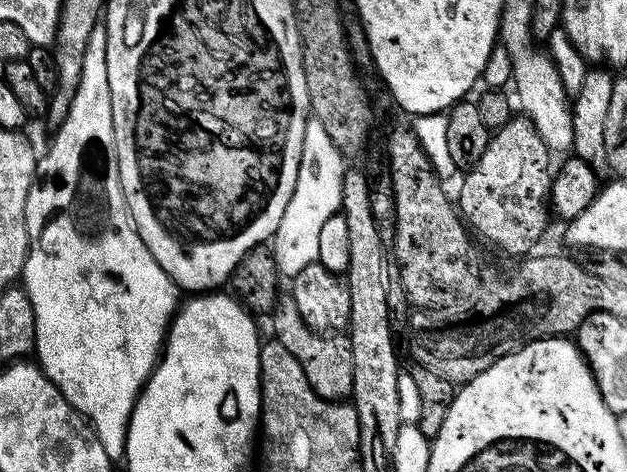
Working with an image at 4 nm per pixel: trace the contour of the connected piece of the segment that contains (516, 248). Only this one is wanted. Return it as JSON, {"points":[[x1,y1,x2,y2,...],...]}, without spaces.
{"points":[[512,117,502,129,492,134,489,145,485,145,485,153,481,153,479,160,464,174,467,176,464,177,463,184,459,187,457,210,465,220,466,226,476,236,477,234,484,235,489,242,496,243,507,255,523,257,534,252,538,248,535,246,538,245,543,230,547,227,553,178,551,159,553,159,552,152,548,151,545,141,537,133,531,120,526,117]]}

